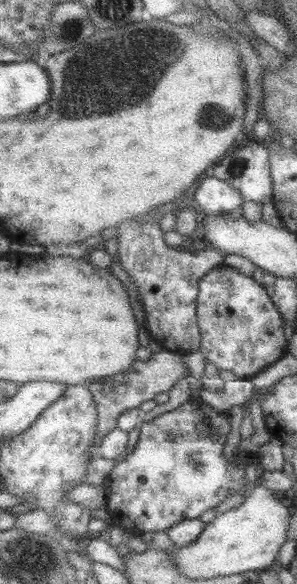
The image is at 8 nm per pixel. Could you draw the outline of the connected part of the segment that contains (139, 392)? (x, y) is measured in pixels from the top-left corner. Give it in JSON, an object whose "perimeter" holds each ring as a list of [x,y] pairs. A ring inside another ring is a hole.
{"perimeter":[[[163,349],[153,353],[147,361],[135,360],[134,366],[127,371],[100,377],[90,382],[89,387],[95,396],[97,407],[99,408],[99,427],[96,434],[96,443],[92,447],[92,456],[100,456],[102,442],[111,430],[119,424],[119,418],[123,412],[140,406],[146,400],[156,398],[162,392],[168,392],[174,388],[176,380],[189,375],[187,364],[183,361],[183,355],[174,351]]]}

